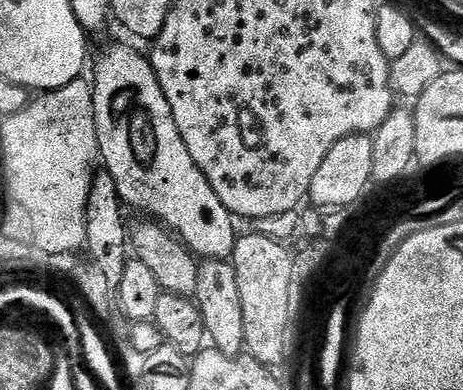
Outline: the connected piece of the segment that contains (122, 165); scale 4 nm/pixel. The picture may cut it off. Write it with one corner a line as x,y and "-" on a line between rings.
127,45
109,46
100,55
99,62
95,65
93,111
95,112
95,126
97,127
97,143
99,144
101,165
116,183
122,204
127,207
132,205
133,208
140,209
143,215
158,221
160,225
170,229
195,254
196,258
227,261
235,251
235,242
237,240
237,232
235,233
236,218
225,207
225,203
221,203
221,199
217,199
217,191
213,191
213,187
209,187
209,179
205,179
205,175
201,175
201,167
197,167
197,163
193,163
193,155
189,155
189,147
185,147
185,139
181,139
181,131
177,131
177,123
173,123
173,111
169,111
169,99
165,99
165,91
161,91
161,83
157,83
157,75
153,71
150,60
144,54
142,57
137,50
130,49

